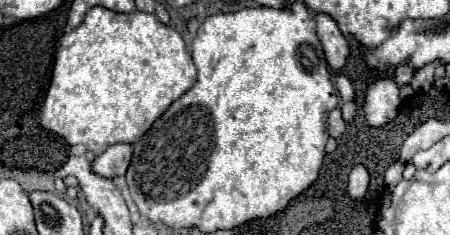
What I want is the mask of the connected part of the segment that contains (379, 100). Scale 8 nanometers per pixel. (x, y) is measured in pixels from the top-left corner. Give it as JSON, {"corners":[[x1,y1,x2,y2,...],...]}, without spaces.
{"corners":[[381,78,369,86,363,110,371,126,383,126,397,116,399,106,401,106,399,86,391,78]]}

